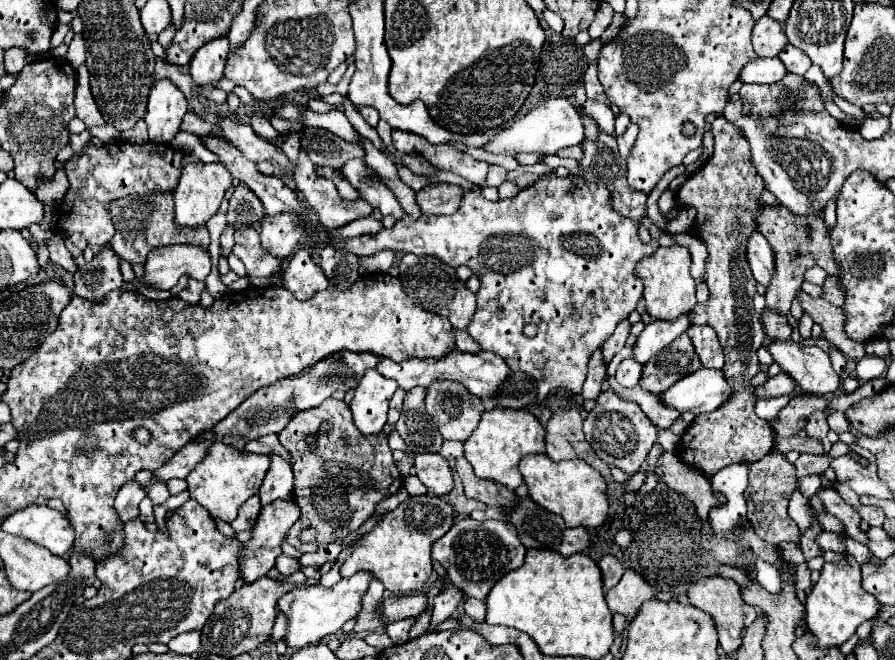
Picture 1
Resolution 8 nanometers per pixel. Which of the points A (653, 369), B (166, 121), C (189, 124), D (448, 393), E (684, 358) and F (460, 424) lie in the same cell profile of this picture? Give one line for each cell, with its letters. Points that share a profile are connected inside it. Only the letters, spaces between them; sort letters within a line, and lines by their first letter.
A E
B
C
D F

